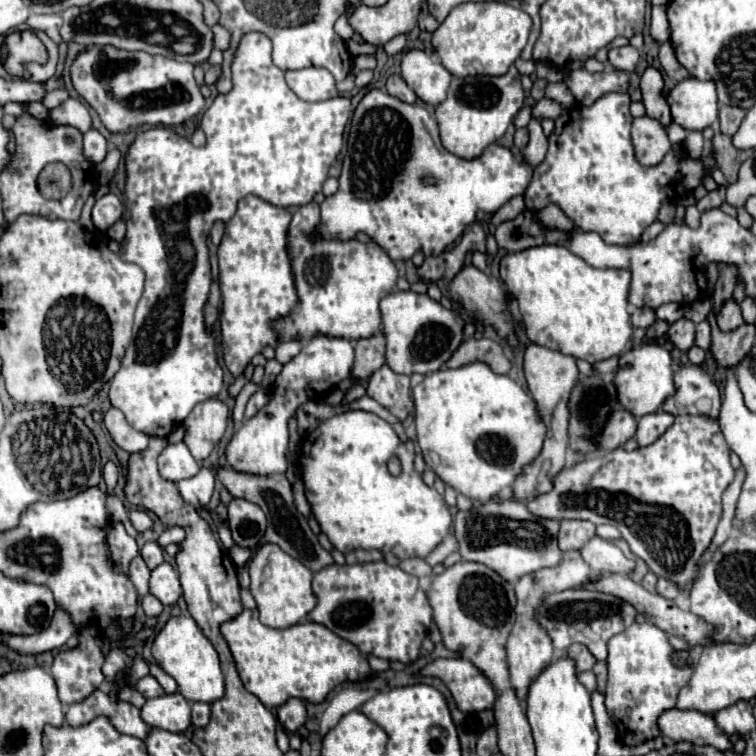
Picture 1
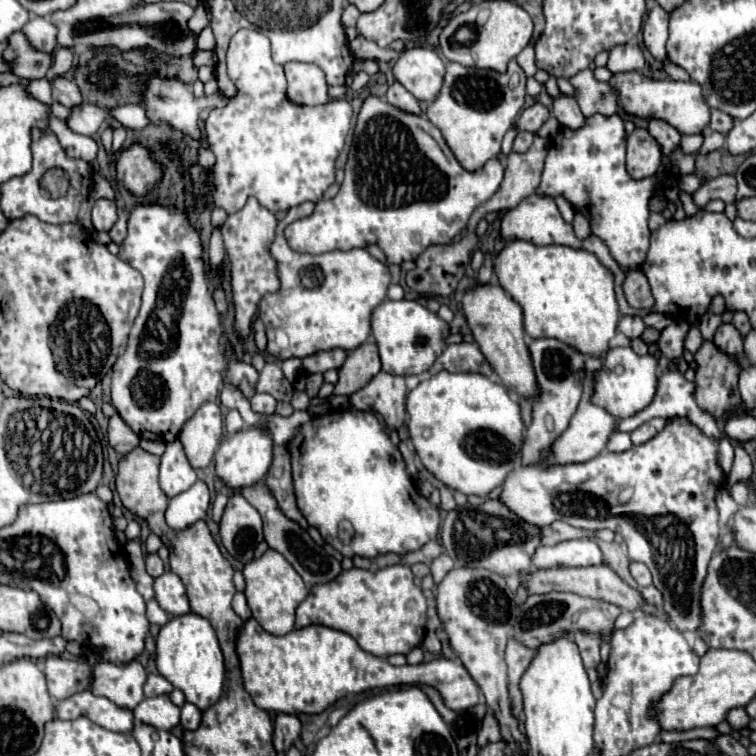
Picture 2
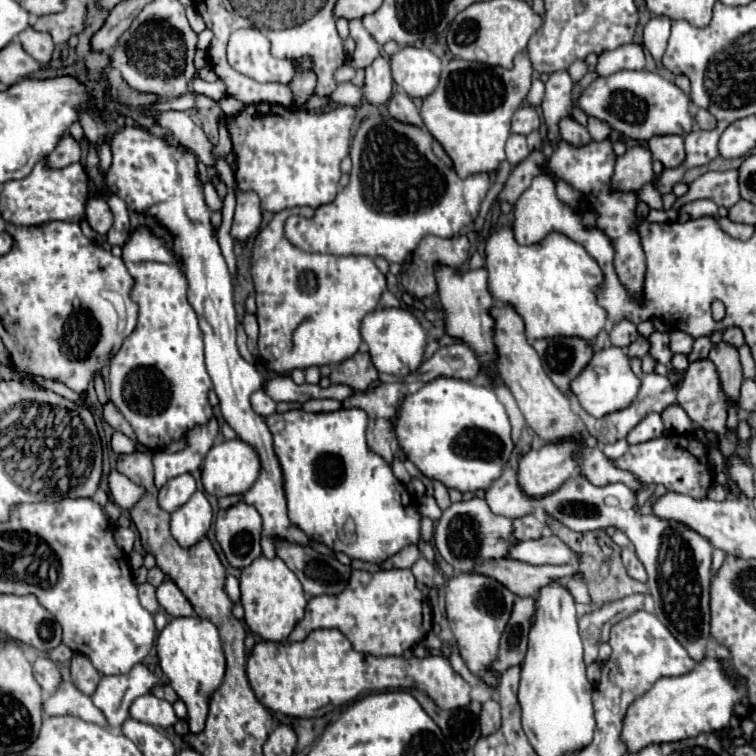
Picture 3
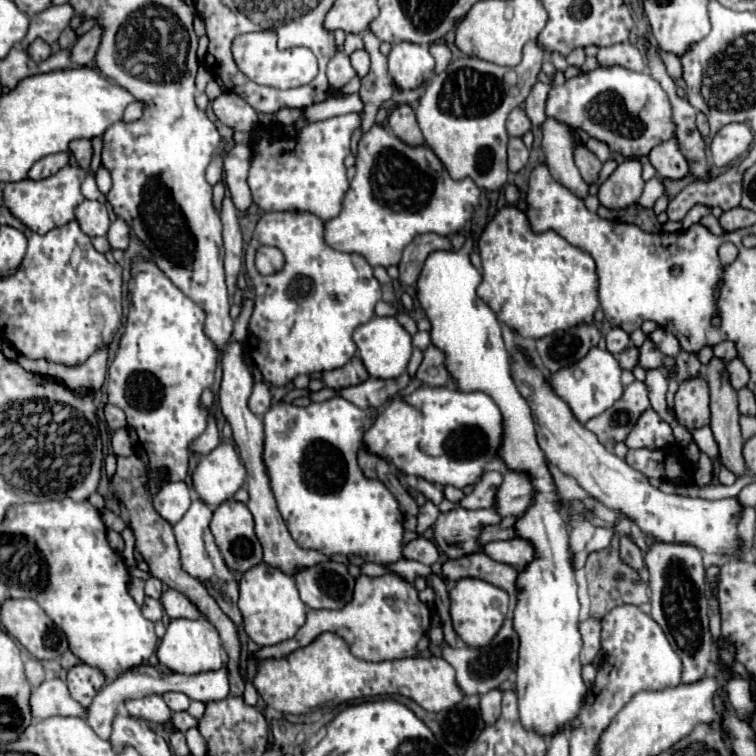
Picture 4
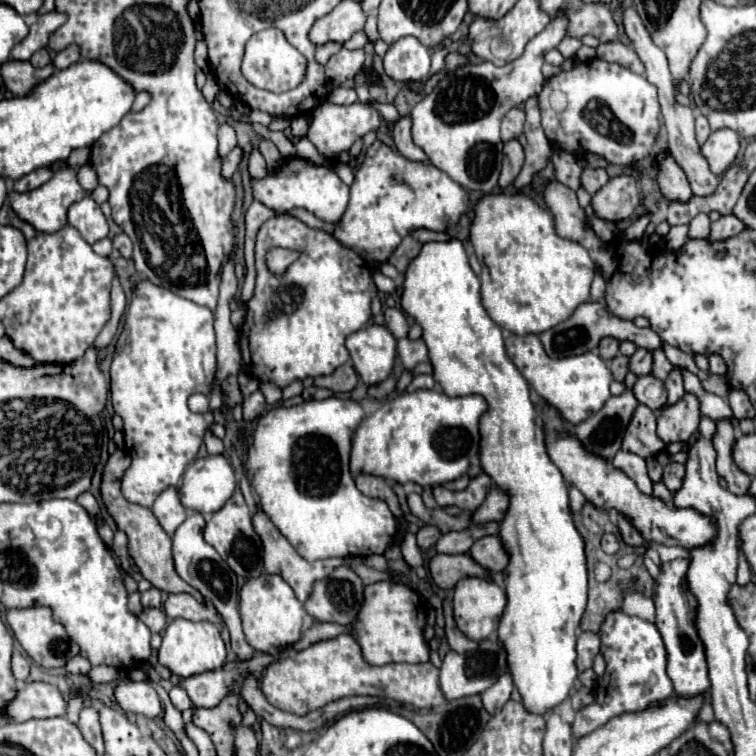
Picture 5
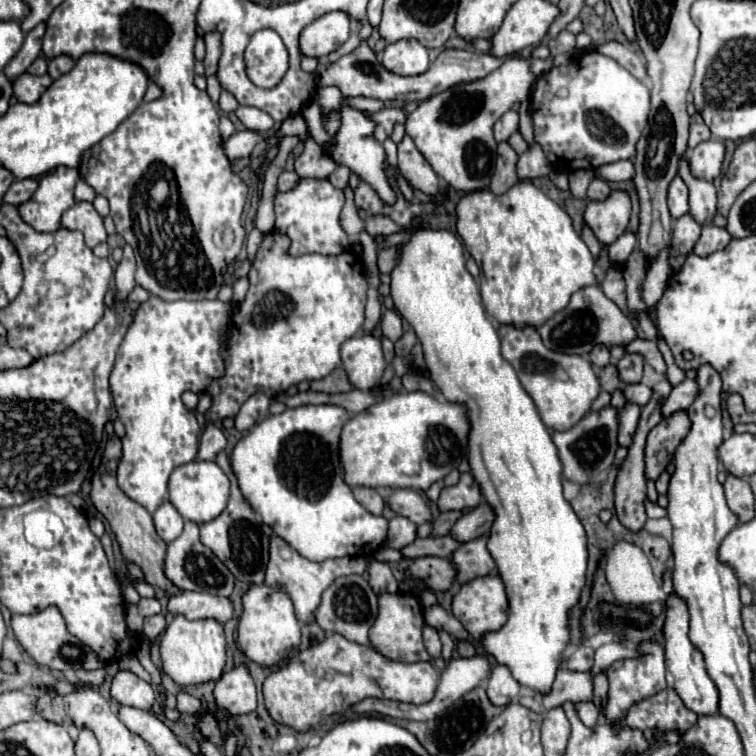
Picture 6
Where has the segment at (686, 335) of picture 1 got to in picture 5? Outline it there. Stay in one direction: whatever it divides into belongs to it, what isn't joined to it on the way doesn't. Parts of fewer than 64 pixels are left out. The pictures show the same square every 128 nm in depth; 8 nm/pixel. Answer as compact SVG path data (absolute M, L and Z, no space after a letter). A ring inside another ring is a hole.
M638 348L638 350L634 352L634 356L630 358L630 370L632 370L636 376L650 374L650 372L652 372L652 352L646 350L646 348Z

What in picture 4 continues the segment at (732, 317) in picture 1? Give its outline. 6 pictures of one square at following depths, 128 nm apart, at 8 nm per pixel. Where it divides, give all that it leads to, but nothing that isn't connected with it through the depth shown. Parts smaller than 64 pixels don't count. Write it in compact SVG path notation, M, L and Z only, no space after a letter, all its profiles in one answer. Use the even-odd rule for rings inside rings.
M712 358L706 366L706 376L708 376L708 384L710 384L710 408L712 408L712 422L710 428L714 432L714 438L720 446L720 460L722 464L732 470L736 476L742 476L746 472L744 466L744 458L742 458L742 446L744 446L744 438L740 434L740 426L738 426L738 392L732 388L728 372L726 372L726 364L720 358Z

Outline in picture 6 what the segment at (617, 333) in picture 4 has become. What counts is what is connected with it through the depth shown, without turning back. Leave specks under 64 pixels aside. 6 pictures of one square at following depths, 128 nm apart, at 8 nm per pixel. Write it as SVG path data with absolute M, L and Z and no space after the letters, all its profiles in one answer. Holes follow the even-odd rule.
M602 344L594 346L592 352L590 352L590 362L592 362L594 366L598 366L598 368L606 366L606 364L610 362L610 350L608 350L606 346L602 346Z

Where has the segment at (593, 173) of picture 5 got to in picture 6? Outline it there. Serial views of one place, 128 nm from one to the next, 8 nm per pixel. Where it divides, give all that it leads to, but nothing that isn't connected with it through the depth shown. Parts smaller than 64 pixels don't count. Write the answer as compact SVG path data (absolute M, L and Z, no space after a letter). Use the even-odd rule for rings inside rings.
M594 178L588 186L588 200L604 200L610 194L610 184L602 178Z

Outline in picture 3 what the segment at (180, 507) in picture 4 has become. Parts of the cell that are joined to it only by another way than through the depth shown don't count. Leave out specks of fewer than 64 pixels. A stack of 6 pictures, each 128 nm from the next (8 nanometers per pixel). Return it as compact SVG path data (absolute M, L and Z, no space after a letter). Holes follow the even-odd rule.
M192 474L174 476L172 480L168 480L168 482L160 488L158 504L160 504L164 510L174 512L174 510L180 508L194 492L196 492L196 480L192 478Z

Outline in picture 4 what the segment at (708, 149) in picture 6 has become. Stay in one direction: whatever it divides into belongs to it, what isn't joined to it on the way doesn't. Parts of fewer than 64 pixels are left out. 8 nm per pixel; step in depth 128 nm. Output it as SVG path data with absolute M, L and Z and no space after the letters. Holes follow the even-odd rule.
M732 122L726 124L712 140L710 152L716 166L732 164L736 158L748 152L750 144L754 140L754 132L748 128L748 124Z

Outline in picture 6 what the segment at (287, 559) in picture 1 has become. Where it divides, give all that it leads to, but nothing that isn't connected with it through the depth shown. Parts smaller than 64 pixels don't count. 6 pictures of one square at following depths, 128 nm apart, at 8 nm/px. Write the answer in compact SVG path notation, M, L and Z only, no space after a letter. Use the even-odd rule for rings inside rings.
M254 584L244 592L242 606L244 610L236 632L236 642L248 660L262 666L274 666L282 662L288 652L300 644L300 622L296 620L294 604L284 590L272 588L268 584Z

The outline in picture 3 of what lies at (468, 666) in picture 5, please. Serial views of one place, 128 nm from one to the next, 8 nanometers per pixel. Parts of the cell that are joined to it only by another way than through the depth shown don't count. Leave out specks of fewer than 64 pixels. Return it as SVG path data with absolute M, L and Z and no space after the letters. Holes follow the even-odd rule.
M518 598L510 616L510 622L504 630L498 660L494 662L494 670L502 674L506 668L520 664L526 656L528 648L528 632L532 628L532 616L534 616L534 598Z

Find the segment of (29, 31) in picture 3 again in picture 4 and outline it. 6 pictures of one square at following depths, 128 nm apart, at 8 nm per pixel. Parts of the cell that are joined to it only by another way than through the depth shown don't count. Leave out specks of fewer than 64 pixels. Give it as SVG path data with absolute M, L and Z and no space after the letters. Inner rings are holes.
M34 40L34 42L26 48L26 52L28 52L28 56L32 56L32 60L36 60L36 62L42 62L42 60L46 60L46 58L52 54L50 46L48 46L44 40Z

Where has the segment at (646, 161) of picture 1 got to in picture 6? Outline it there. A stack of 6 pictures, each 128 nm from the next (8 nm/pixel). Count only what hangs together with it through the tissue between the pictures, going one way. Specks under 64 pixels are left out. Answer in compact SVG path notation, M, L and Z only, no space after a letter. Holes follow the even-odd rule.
M612 190L608 200L588 202L584 222L594 230L602 244L612 244L628 226L630 220L630 196L624 190Z

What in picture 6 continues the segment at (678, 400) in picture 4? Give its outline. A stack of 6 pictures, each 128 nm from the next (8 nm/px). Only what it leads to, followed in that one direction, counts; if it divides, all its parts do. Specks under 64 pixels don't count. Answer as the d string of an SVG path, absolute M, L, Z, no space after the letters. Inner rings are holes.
M680 410L672 416L666 416L656 428L650 430L646 442L646 478L656 480L666 466L672 462L678 444L690 432L688 412Z

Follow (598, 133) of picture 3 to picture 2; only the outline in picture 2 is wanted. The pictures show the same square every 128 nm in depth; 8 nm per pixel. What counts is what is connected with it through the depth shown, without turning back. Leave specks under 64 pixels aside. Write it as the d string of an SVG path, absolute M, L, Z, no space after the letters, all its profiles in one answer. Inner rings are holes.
M590 68L580 70L576 76L572 76L570 84L574 86L574 98L578 100L580 110L586 118L596 112L604 116L618 112L616 88L612 88L608 82L598 82Z

